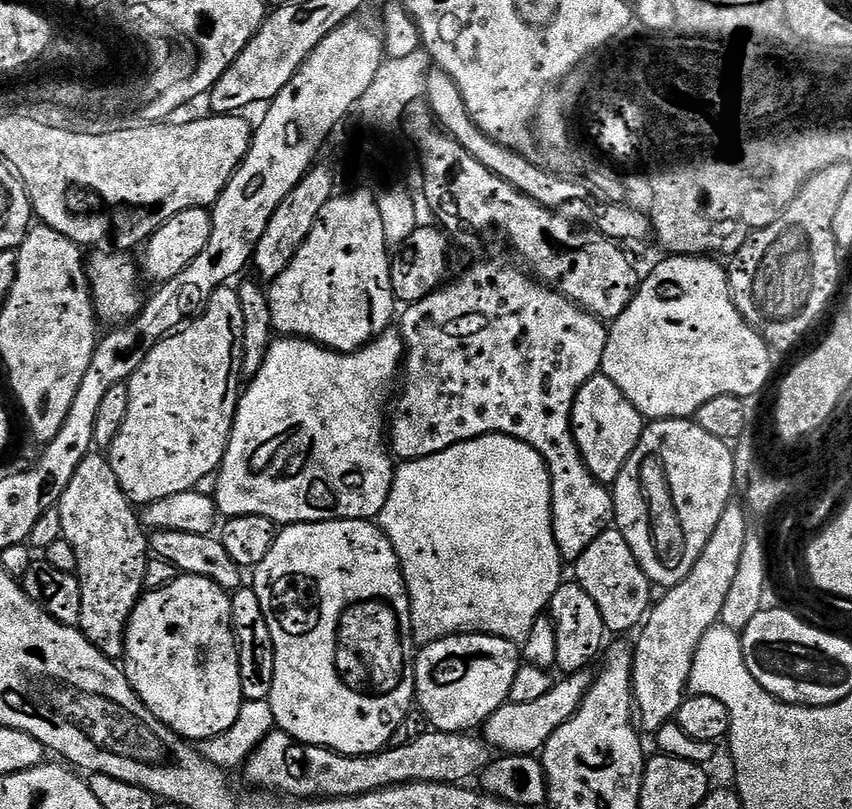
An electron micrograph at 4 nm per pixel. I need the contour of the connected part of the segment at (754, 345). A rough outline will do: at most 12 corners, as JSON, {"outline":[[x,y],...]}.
{"outline":[[669,255],[608,328],[649,421],[753,398],[773,349],[725,265]]}

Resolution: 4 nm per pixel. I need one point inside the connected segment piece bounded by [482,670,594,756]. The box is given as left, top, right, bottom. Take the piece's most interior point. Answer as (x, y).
(521, 729)

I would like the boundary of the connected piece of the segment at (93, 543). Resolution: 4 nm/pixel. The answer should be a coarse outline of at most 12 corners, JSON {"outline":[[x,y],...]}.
{"outline":[[104,454],[58,503],[78,627],[123,661],[149,533]]}

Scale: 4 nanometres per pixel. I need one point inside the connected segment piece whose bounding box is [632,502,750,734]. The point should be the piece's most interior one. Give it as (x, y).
(675, 625)

